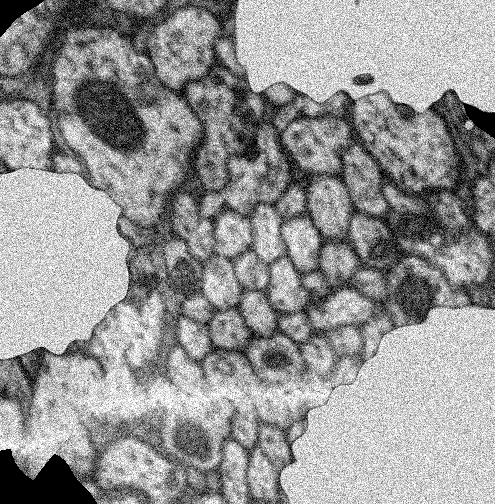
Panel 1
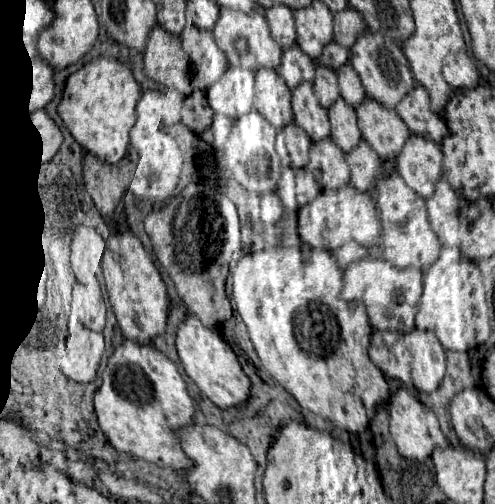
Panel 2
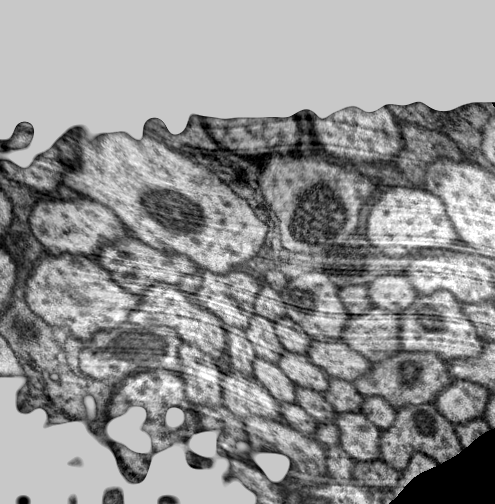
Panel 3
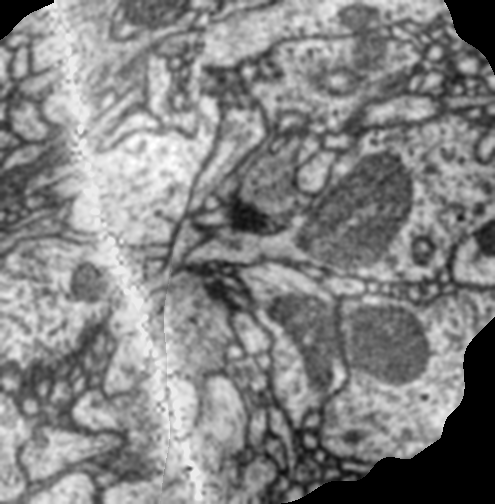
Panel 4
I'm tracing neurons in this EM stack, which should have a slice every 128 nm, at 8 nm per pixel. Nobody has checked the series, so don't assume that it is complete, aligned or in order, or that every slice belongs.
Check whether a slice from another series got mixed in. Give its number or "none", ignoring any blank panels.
4

